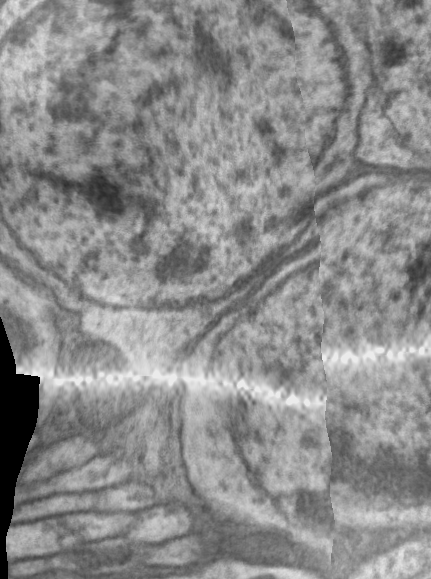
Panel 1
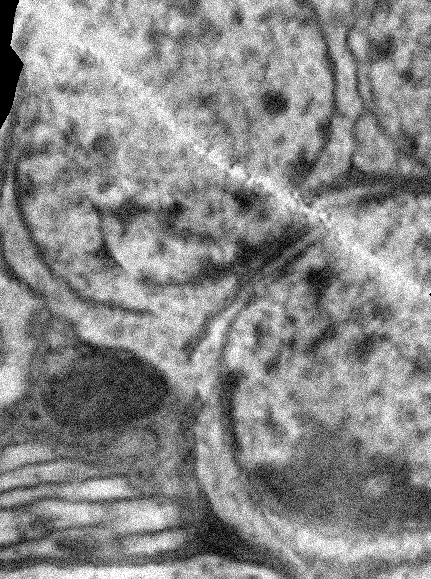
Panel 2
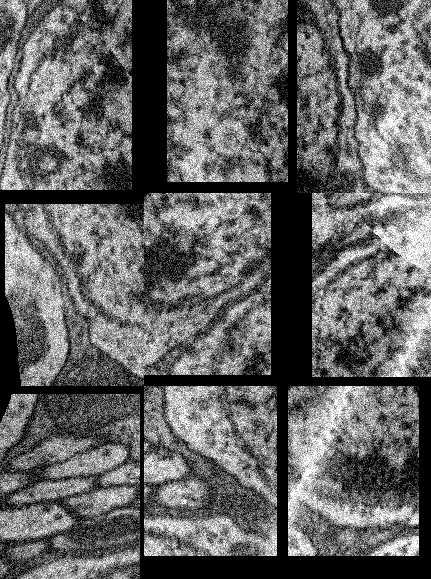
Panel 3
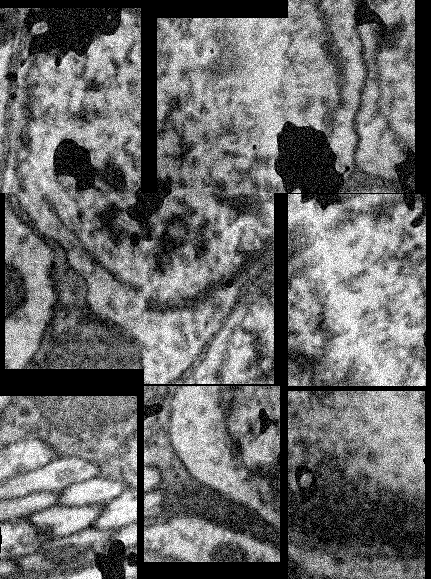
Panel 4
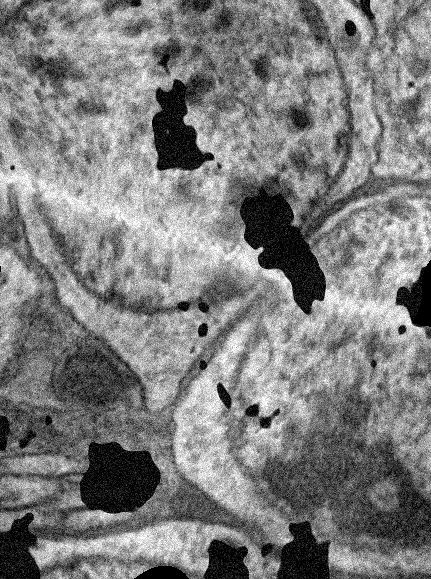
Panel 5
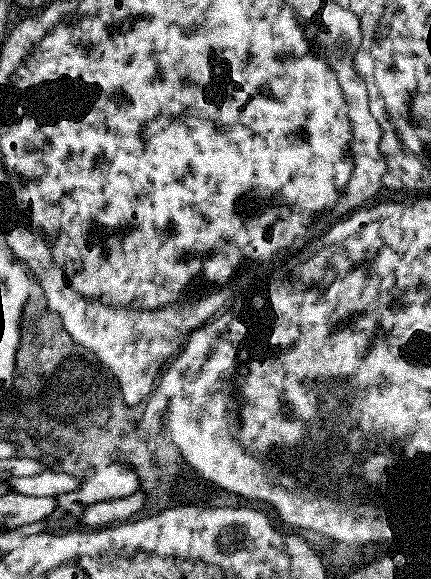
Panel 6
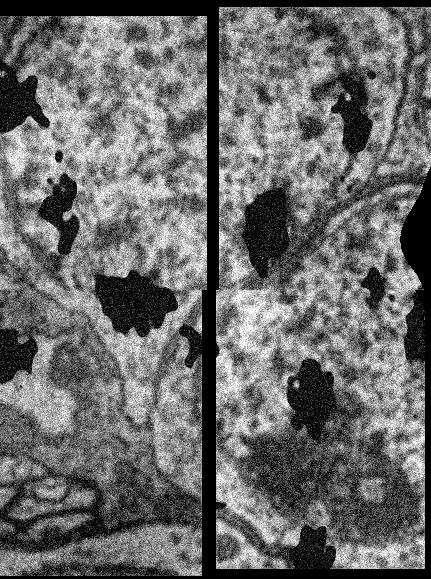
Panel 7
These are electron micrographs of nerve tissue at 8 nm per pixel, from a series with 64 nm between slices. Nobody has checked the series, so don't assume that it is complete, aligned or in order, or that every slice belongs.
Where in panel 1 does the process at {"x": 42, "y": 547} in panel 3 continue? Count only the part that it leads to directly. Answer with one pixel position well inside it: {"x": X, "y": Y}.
{"x": 22, "y": 570}

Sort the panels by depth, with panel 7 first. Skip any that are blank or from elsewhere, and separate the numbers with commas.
7, 5, 6, 2, 4, 1, 3

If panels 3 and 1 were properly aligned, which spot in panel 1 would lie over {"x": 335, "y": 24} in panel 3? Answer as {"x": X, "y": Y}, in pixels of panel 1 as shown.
{"x": 345, "y": 14}

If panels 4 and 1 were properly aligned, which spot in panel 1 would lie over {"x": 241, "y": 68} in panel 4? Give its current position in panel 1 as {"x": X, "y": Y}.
{"x": 216, "y": 71}

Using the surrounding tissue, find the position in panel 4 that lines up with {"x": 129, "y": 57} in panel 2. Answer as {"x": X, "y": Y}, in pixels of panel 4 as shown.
{"x": 167, "y": 96}

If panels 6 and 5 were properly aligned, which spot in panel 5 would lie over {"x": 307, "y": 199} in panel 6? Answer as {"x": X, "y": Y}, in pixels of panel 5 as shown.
{"x": 301, "y": 190}

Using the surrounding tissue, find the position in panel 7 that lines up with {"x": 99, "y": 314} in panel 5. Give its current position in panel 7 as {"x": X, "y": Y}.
{"x": 84, "y": 300}

